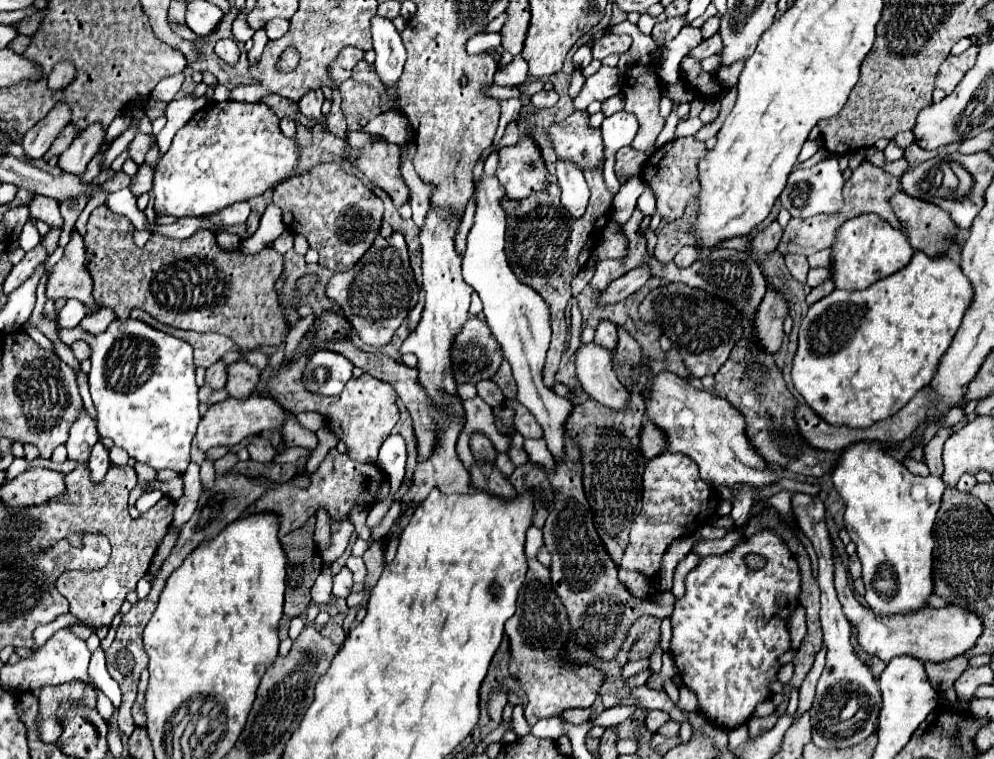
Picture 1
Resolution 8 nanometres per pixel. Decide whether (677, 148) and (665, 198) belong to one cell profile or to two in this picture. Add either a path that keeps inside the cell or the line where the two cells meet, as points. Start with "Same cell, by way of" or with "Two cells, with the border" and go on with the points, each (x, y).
Same cell, by way of (669, 190)

